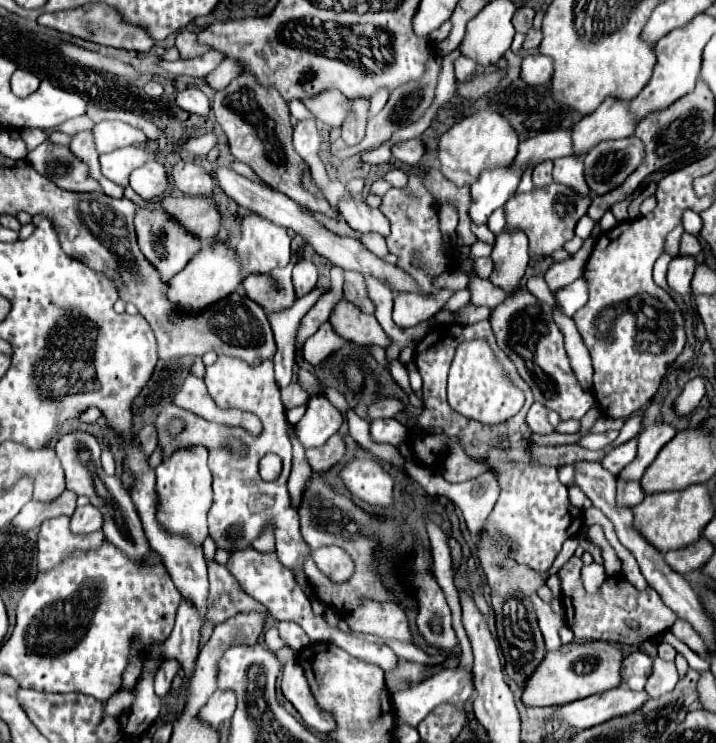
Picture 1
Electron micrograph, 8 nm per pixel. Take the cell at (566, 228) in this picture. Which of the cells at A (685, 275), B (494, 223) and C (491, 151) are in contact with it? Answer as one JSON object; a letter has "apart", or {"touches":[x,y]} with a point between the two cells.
{"A":"apart","B":{"touches":[504,218]},"C":"apart"}

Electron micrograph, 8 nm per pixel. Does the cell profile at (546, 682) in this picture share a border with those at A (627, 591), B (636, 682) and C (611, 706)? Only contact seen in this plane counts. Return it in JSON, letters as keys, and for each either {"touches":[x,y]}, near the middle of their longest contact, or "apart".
{"A":{"touches":[599,640]},"B":{"touches":[620,667]},"C":{"touches":[589,695]}}

